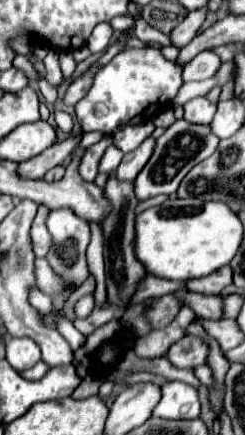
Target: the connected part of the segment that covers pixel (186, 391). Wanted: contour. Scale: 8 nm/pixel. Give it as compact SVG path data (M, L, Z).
M170 381L162 385L162 399L152 411L160 419L196 419L200 415L198 391L186 383Z

